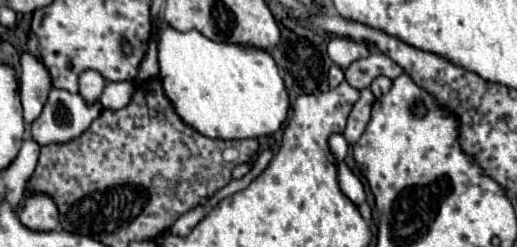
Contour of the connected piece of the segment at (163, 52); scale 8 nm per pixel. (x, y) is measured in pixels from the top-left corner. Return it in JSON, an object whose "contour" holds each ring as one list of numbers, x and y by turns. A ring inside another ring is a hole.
{"contour":[[160,27,156,39,164,91,184,123,198,133,214,139,250,139,272,135,286,121,290,99,270,53,214,43,198,31,180,33,172,27]]}

